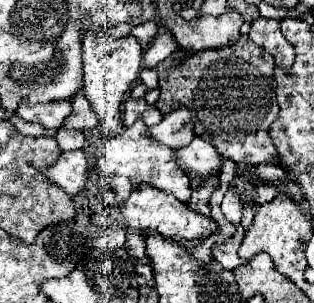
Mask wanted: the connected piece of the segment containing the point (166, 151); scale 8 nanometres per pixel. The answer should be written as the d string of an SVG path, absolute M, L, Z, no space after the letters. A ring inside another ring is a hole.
M136 120L134 126L124 128L122 136L98 138L96 160L98 160L100 176L106 180L106 184L112 186L118 204L122 204L130 196L130 190L136 184L150 184L158 190L174 194L182 202L186 202L192 194L190 178L186 176L186 172L182 172L182 168L176 162L176 150L156 142L154 138L150 138L148 128L142 120Z

